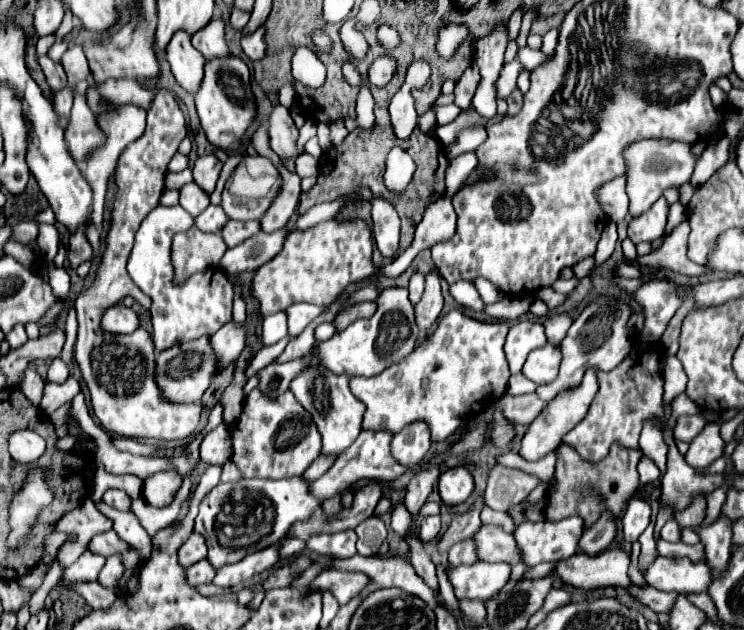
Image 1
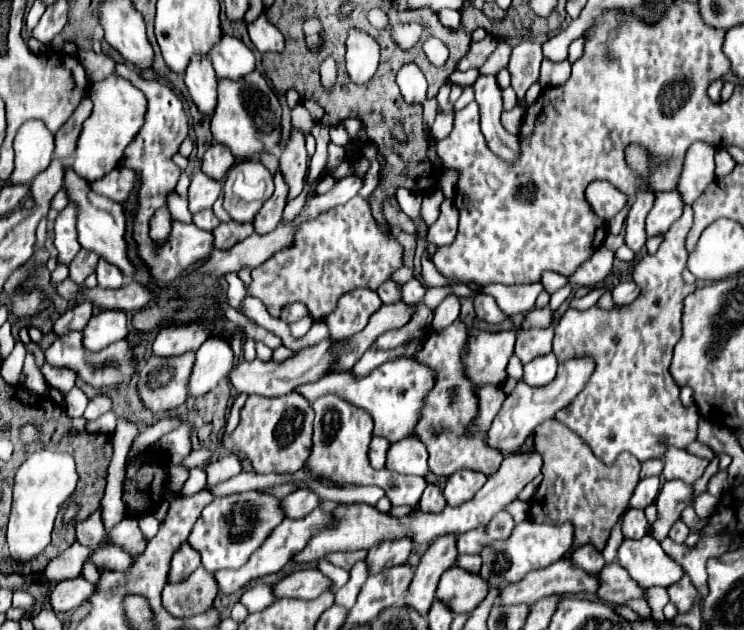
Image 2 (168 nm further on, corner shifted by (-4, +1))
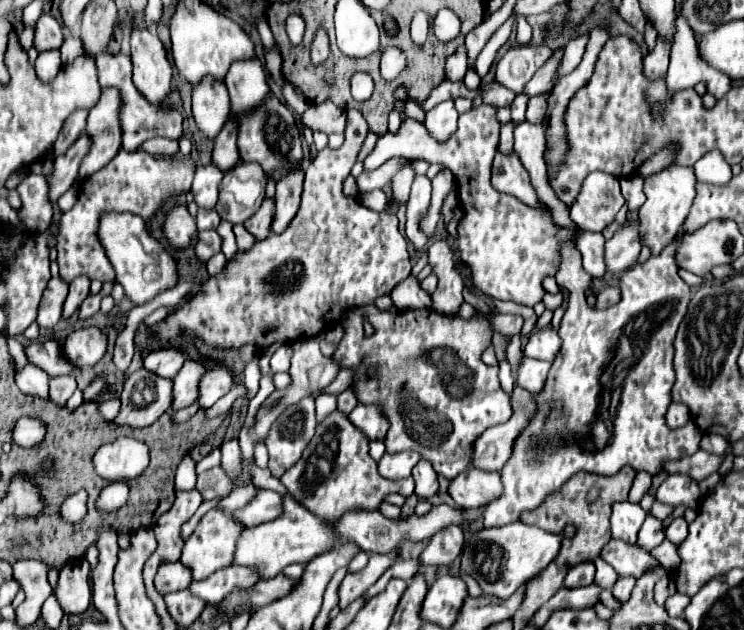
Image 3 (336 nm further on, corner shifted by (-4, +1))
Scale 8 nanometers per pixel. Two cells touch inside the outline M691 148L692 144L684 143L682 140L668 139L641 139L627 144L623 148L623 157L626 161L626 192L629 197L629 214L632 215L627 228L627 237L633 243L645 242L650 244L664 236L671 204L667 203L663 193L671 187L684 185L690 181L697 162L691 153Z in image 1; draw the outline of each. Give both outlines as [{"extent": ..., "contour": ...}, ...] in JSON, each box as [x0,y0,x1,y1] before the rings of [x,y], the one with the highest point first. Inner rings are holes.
[{"extent":[623,139,697,218],"contour":[[[641,139],[623,148],[626,161],[626,192],[629,197],[629,214],[632,218],[648,211],[659,197],[671,187],[688,183],[697,159],[691,153],[692,144],[682,140]]]},{"extent":[627,197,671,244],"contour":[[[659,197],[648,211],[629,221],[627,237],[635,244],[653,243],[664,236],[671,204],[665,197]]]}]

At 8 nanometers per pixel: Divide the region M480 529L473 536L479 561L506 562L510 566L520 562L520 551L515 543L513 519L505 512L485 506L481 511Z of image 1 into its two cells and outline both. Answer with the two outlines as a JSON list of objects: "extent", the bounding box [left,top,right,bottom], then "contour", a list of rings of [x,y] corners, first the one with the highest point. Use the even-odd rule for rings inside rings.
[{"extent":[481,506,515,533],"contour":[[[485,506],[482,509],[481,522],[500,526],[506,532],[513,533],[515,531],[513,519],[510,519],[507,513],[492,510],[491,507]]]},{"extent":[473,522,520,566],"contour":[[[482,522],[473,540],[479,561],[506,562],[510,566],[520,562],[520,551],[515,543],[515,535],[504,531],[500,526]]]}]

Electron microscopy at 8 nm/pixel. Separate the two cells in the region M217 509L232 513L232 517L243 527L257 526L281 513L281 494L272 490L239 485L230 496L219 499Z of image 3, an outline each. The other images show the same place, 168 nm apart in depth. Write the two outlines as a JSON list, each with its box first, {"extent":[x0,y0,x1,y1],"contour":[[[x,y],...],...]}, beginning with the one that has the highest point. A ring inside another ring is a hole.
[{"extent":[217,483,257,513],"contour":[[[251,483],[251,485],[239,485],[239,487],[236,487],[235,490],[231,492],[230,496],[219,499],[217,509],[232,513],[233,510],[244,507],[245,503],[253,498],[255,490],[257,490],[257,488],[254,486],[254,483]]]},{"extent":[232,488,281,527],"contour":[[[257,488],[253,493],[253,498],[245,503],[244,507],[239,507],[232,511],[232,517],[243,527],[257,526],[263,522],[269,522],[269,519],[277,518],[281,513],[281,494],[272,490]]]}]

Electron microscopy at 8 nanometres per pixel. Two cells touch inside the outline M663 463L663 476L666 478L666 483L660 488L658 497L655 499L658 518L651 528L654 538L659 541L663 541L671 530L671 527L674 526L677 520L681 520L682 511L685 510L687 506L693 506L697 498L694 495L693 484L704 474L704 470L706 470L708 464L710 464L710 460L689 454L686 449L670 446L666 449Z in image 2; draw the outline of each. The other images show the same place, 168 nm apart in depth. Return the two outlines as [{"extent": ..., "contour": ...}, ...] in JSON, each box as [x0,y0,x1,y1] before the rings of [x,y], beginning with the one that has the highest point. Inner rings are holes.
[{"extent":[663,446,710,485],"contour":[[[670,446],[666,449],[663,463],[666,481],[679,479],[693,485],[704,474],[710,460],[689,454],[686,449]]]},{"extent":[651,480,697,541],"contour":[[[669,480],[663,485],[655,499],[658,518],[651,528],[654,538],[659,541],[663,541],[671,527],[681,520],[682,511],[687,506],[693,506],[697,498],[694,485],[682,480]]]}]

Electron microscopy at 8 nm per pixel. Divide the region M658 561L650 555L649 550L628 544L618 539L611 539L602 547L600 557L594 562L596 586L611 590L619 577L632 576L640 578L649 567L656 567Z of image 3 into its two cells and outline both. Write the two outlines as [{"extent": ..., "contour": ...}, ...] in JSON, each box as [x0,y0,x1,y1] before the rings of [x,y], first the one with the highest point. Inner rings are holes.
[{"extent":[600,539,659,579],"contour":[[[618,539],[609,540],[602,547],[600,557],[616,570],[619,577],[632,576],[638,579],[646,569],[659,565],[649,550],[639,549],[636,543],[628,544]]]},{"extent":[594,557,619,590],"contour":[[[601,557],[596,559],[594,566],[596,567],[594,577],[594,583],[596,583],[596,586],[605,590],[611,590],[619,578],[616,570],[614,570],[614,568]]]}]

